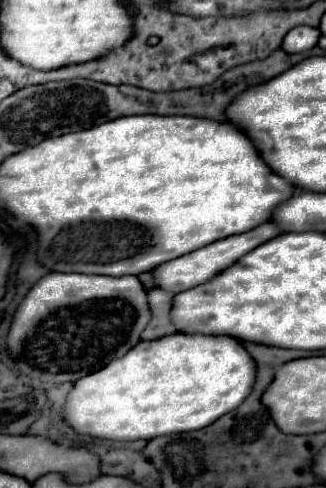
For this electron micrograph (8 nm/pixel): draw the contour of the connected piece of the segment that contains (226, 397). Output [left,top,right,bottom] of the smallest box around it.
[65,333,257,441]

